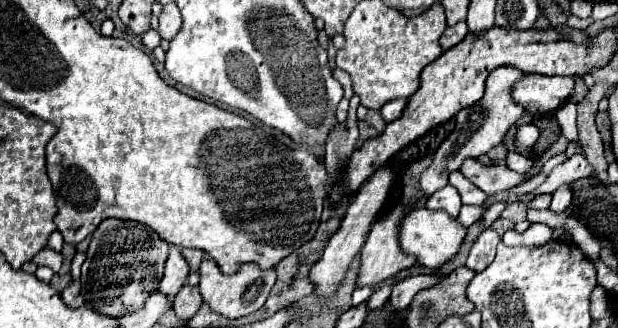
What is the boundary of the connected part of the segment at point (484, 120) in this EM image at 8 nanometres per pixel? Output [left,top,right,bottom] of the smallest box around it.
[421,66,525,196]

